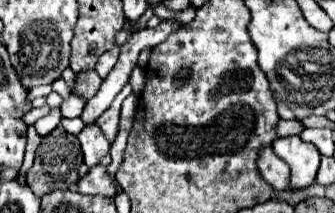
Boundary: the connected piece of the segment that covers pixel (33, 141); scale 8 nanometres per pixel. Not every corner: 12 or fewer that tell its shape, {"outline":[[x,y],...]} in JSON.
{"outline":[[34,125],[27,129],[27,145],[17,181],[26,181],[42,137]]}

